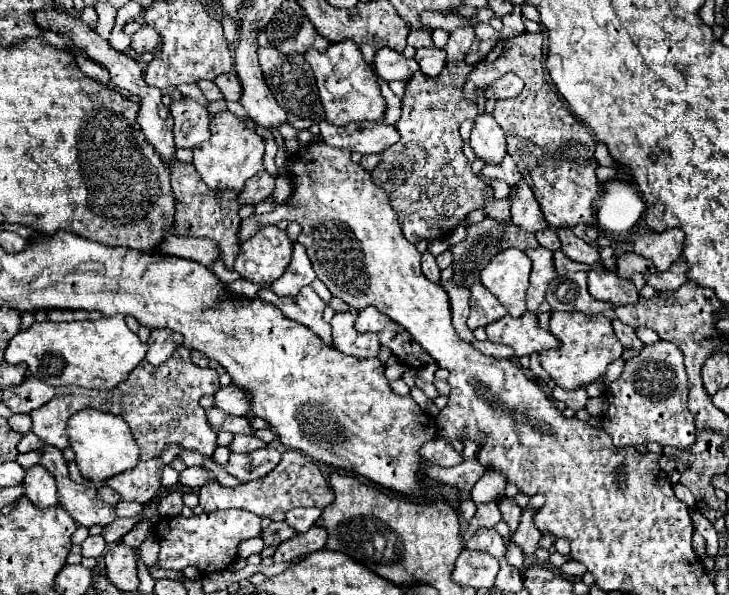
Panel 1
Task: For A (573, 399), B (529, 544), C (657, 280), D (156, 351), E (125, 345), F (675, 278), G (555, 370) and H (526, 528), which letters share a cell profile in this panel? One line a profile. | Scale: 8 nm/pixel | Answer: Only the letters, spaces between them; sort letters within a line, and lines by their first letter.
A
B H
C F
D
E
G

